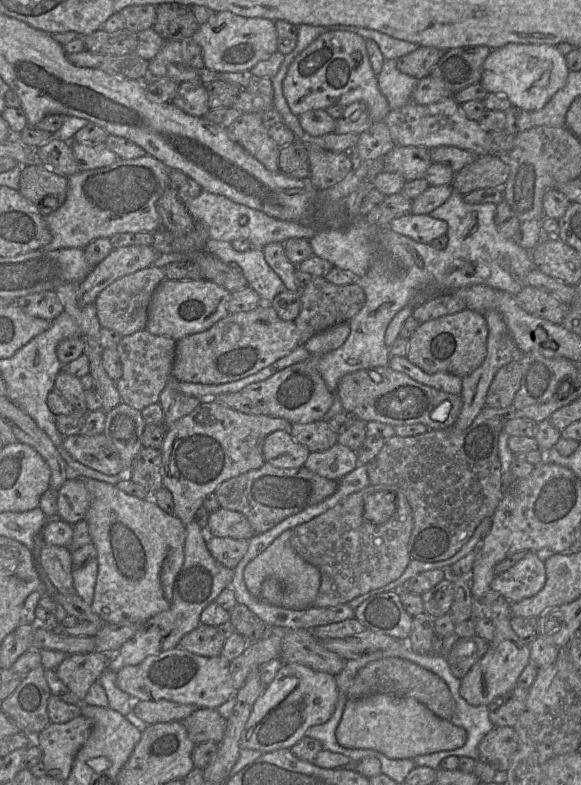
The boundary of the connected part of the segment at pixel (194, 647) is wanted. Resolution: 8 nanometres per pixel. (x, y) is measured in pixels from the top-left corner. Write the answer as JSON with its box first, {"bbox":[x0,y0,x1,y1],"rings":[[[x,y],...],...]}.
{"bbox":[179,624,230,657],"rings":[[[200,624],[182,637],[179,646],[199,656],[217,657],[220,656],[230,632],[229,626],[218,627]]]}

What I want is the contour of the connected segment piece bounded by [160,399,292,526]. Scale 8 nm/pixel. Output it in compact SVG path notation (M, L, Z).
M216 399L202 400L199 406L196 407L192 412L179 419L174 425L167 429L162 448L160 450L163 460L163 487L168 489L172 494L174 502L174 515L177 516L185 526L191 521L195 520L195 514L197 510L203 505L203 500L205 499L205 497L211 493L214 493L220 484L230 478L244 474L251 470L256 470L265 463L265 459L262 453L262 445L265 437L268 434L277 430L285 430L289 432L291 425L292 423L284 418L272 417L268 415L246 414L230 408L220 403Z

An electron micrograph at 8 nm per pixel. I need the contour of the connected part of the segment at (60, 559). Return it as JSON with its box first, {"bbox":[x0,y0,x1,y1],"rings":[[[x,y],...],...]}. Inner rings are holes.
{"bbox":[39,541,75,592],"rings":[[[40,541],[39,565],[58,592],[75,592],[71,551],[68,547],[41,544]]]}

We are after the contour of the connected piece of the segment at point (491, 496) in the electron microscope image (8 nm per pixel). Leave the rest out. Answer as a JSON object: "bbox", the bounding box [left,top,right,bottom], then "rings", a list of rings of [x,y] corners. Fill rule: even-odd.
{"bbox":[365,403,555,562],"rings":[[[541,403],[526,406],[523,408],[516,408],[514,406],[509,406],[507,408],[492,408],[485,406],[476,418],[471,422],[471,424],[463,430],[457,430],[455,428],[445,428],[445,429],[433,429],[427,432],[415,436],[391,436],[385,440],[385,443],[379,453],[368,463],[365,464],[369,481],[371,485],[392,485],[398,487],[402,490],[406,496],[409,505],[412,510],[413,518],[413,528],[409,539],[409,555],[411,559],[419,560],[422,562],[439,562],[442,560],[447,560],[455,555],[462,546],[471,538],[475,529],[480,524],[480,522],[485,518],[492,518],[496,507],[503,497],[503,484],[502,484],[502,474],[501,474],[501,463],[498,453],[498,437],[503,429],[504,424],[516,418],[531,418],[536,422],[541,422],[545,419],[549,419],[550,416],[555,412],[553,408],[548,408],[548,406],[554,403]]]}

